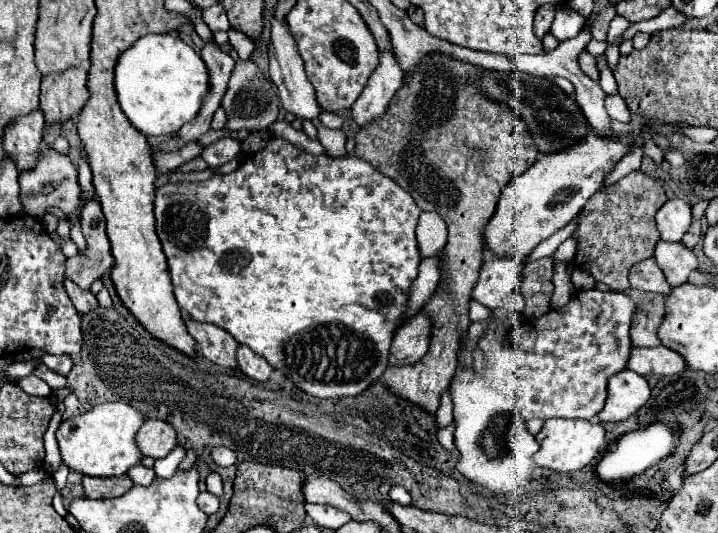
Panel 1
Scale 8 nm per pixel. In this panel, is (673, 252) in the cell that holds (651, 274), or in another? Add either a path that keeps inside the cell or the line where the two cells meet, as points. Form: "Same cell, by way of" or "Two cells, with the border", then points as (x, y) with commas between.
Two cells, with the border (652, 258), (655, 258), (657, 265), (661, 268), (661, 271), (663, 271), (663, 275), (665, 276), (667, 283), (669, 283), (669, 285), (672, 288)

